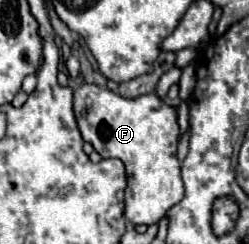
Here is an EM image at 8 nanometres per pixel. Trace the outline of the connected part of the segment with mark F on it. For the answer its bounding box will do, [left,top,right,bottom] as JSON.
[75,84,183,224]

